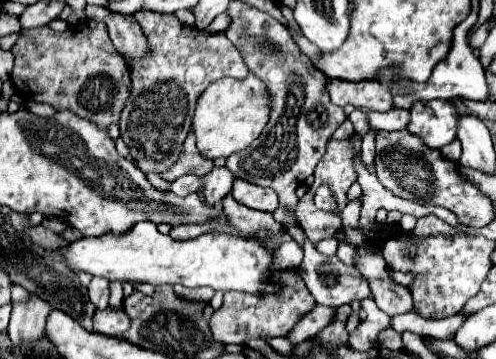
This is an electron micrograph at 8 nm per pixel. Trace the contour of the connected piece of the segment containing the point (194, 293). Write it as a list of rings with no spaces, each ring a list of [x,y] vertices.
[[[176,285],[174,291],[178,293],[178,297],[182,299],[190,299],[190,301],[204,301],[208,303],[214,297],[214,291],[210,287],[196,287],[196,289],[188,289],[182,285]]]

